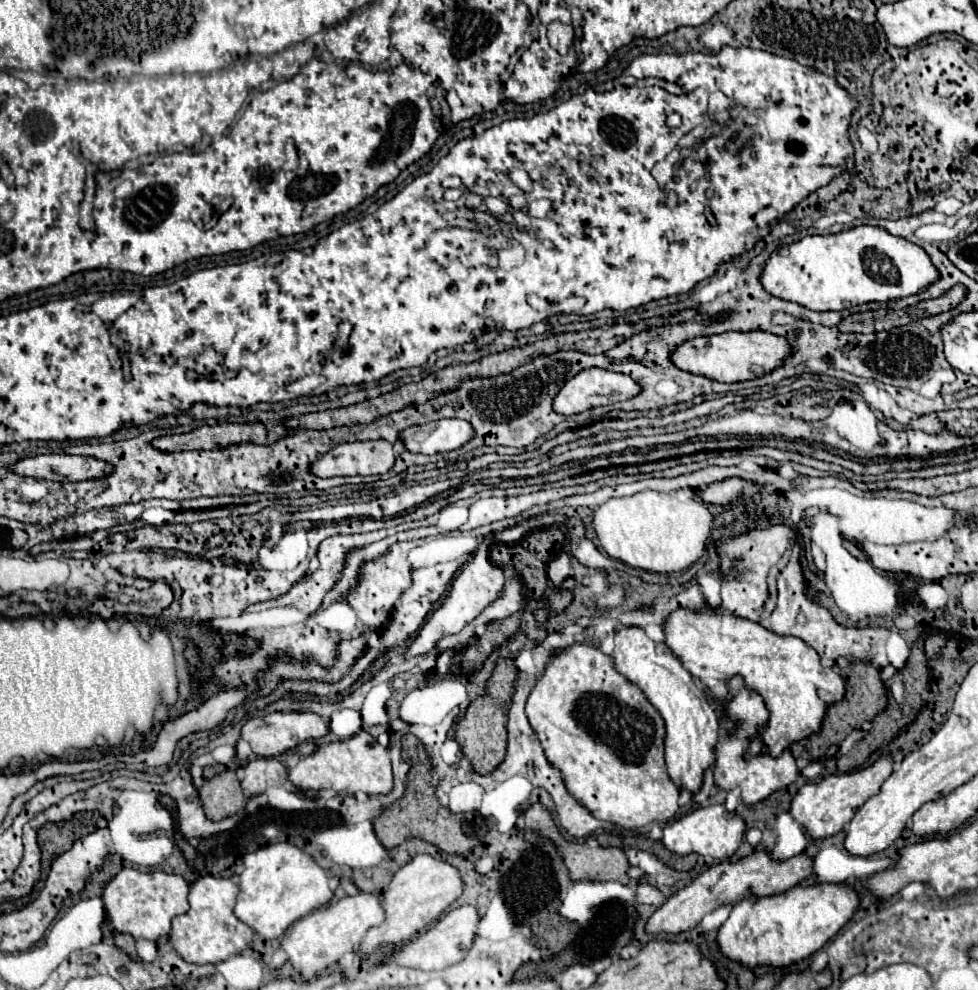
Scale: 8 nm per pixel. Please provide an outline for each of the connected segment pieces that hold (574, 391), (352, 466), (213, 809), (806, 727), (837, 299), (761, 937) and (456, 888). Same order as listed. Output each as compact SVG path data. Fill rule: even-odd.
M592 367L592 369L584 369L580 373L576 373L570 381L564 383L564 387L554 397L554 411L560 415L582 413L582 411L592 409L592 407L610 405L616 401L626 401L626 399L634 397L638 391L640 391L640 387L628 375L614 373L614 371L600 369L600 367Z
M354 441L336 445L332 451L320 455L310 471L316 477L336 475L378 475L392 469L394 451L388 441Z
M222 771L200 787L202 807L208 819L218 821L244 809L246 797L234 771Z
M686 607L672 611L662 629L666 635L664 643L692 677L704 683L712 699L720 703L728 699L724 683L732 675L742 675L748 687L764 695L770 721L762 733L762 743L768 745L770 755L780 755L794 741L818 731L828 705L844 697L842 677L830 667L824 667L818 653L798 637L780 637L754 621L730 613L692 611Z
M858 225L836 235L808 235L776 249L764 263L762 287L812 311L842 311L868 301L890 301L924 291L938 279L926 251L880 227Z
M848 883L794 885L784 893L748 897L734 905L730 917L718 931L722 953L748 967L772 965L786 967L806 959L824 947L858 911L860 895Z
M426 853L412 857L404 867L400 867L394 873L392 883L384 893L384 911L386 911L384 923L378 925L376 929L370 929L364 941L356 947L356 951L362 955L370 955L382 943L400 945L408 941L414 933L418 933L422 927L432 923L444 909L448 909L462 895L462 891L464 891L464 881L462 873L456 867Z

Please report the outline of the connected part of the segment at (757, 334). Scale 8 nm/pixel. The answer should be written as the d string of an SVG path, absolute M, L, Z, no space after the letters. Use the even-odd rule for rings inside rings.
M732 331L732 333L688 339L672 351L670 359L678 369L716 379L720 383L734 383L770 373L772 369L782 365L782 361L790 355L790 351L792 347L788 347L788 341L780 339L778 335L766 331L748 331L748 333Z

